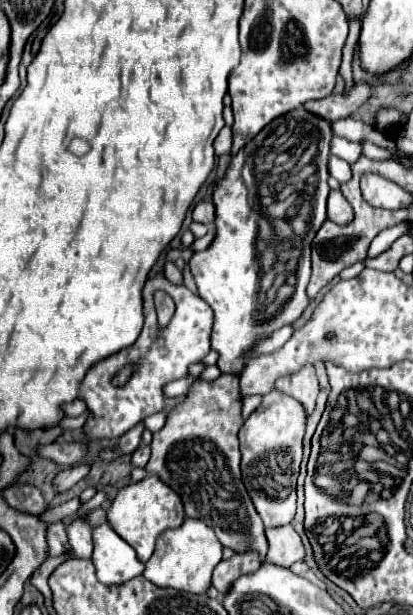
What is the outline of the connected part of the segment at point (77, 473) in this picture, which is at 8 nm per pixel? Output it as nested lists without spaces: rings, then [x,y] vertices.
[[[79,464],[75,468],[69,468],[65,472],[61,472],[57,478],[55,478],[55,488],[57,490],[69,490],[71,486],[75,486],[79,480],[83,480],[91,470],[91,464]]]

